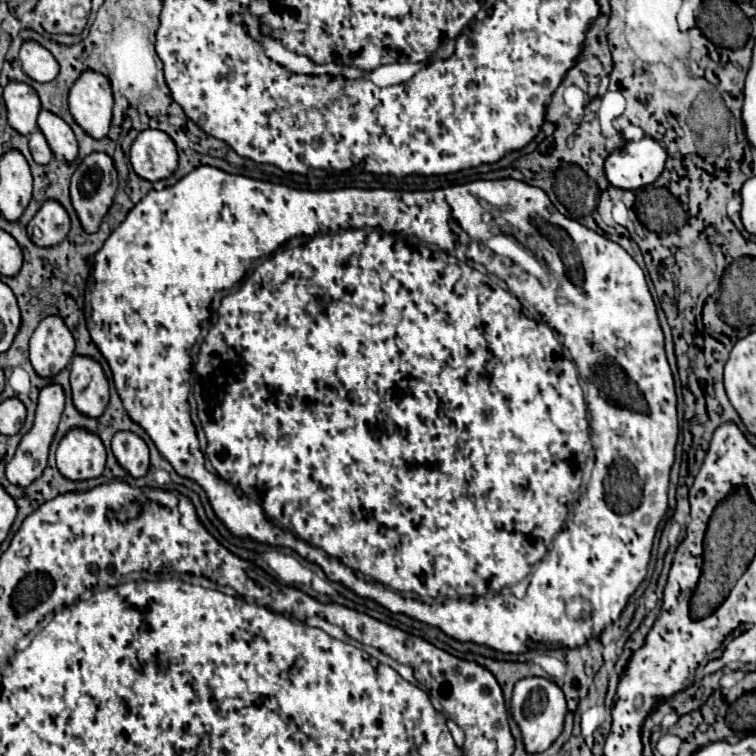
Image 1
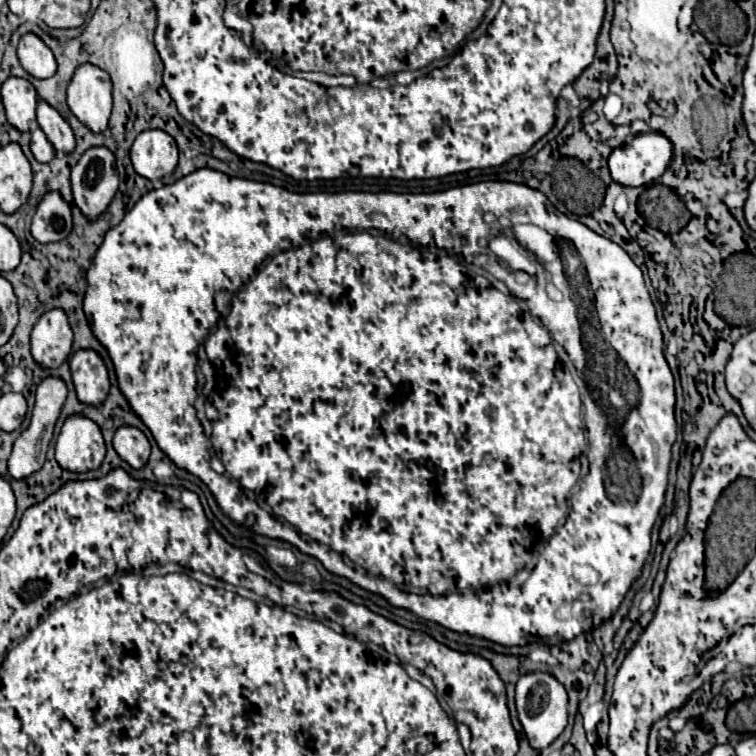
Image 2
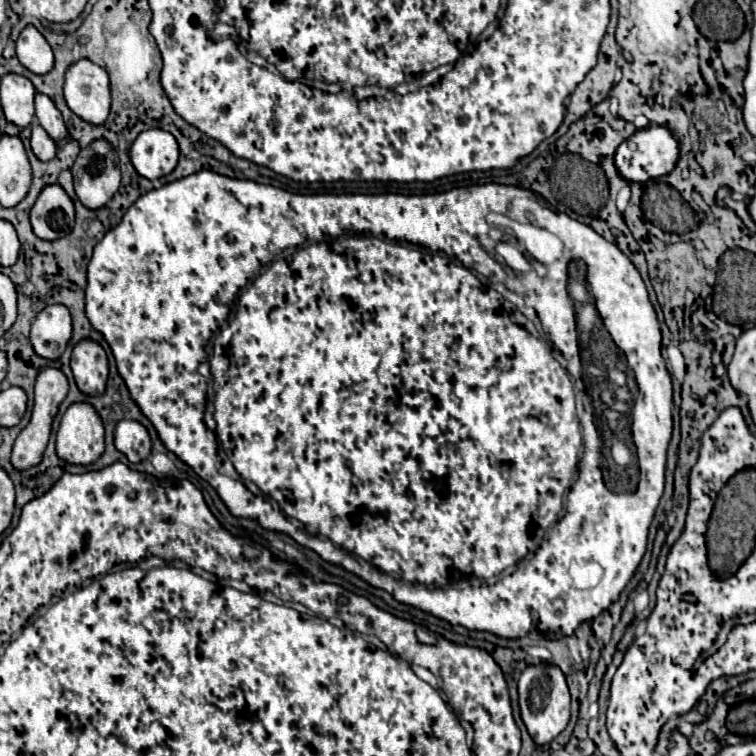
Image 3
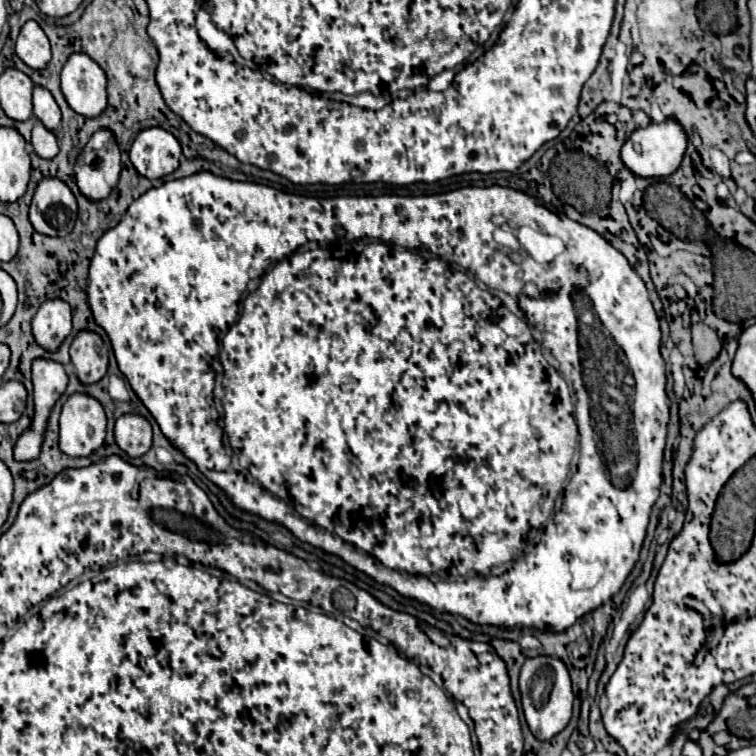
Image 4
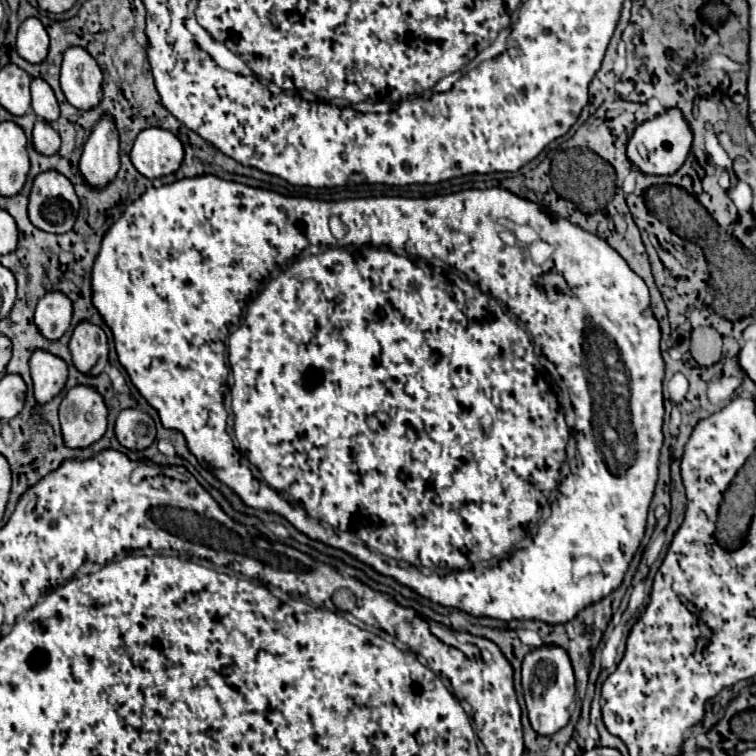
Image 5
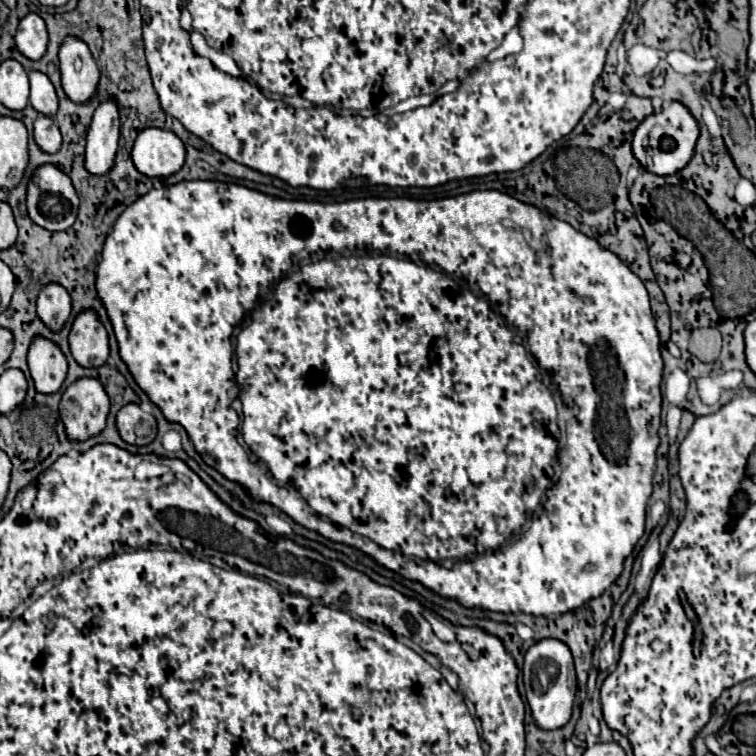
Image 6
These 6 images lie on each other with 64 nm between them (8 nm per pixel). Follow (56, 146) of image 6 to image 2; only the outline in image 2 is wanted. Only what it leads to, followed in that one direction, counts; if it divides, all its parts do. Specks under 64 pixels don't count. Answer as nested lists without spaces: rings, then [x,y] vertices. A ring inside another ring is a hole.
[[[38,126],[32,128],[30,150],[32,150],[32,154],[34,154],[34,158],[36,158],[38,162],[50,162],[50,160],[54,158],[54,154],[56,154],[54,148],[52,148],[52,144],[48,142],[48,138],[44,136],[44,132],[42,132]]]

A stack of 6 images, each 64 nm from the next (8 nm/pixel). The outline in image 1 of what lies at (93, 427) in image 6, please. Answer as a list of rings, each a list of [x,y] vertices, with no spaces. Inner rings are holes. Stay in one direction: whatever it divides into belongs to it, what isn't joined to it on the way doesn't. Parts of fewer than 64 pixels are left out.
[[[74,428],[68,432],[56,452],[56,466],[60,474],[72,482],[98,478],[106,464],[106,450],[102,440],[88,432]]]

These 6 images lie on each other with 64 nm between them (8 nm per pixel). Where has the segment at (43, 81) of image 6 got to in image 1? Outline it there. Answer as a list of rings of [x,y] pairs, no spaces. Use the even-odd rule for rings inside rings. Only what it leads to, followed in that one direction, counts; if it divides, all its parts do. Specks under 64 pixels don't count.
[[[48,110],[40,112],[38,126],[40,126],[40,130],[44,130],[50,150],[62,154],[68,164],[74,164],[74,160],[78,156],[78,142],[76,142],[74,132],[70,130],[70,126]]]

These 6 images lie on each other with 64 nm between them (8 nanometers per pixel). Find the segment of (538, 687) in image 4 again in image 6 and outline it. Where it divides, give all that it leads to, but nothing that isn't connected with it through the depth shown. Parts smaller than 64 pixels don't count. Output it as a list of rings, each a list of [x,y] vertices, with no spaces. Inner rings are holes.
[[[538,640],[524,658],[524,688],[526,688],[526,700],[532,710],[532,718],[538,728],[542,730],[556,730],[568,724],[576,694],[576,674],[574,674],[574,662],[572,654],[566,644],[560,640]]]

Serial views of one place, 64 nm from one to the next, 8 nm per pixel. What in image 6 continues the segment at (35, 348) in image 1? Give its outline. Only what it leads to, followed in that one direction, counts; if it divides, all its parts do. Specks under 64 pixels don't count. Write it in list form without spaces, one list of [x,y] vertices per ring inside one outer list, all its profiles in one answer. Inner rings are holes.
[[[48,284],[42,288],[40,296],[38,296],[38,318],[52,330],[52,332],[60,332],[66,324],[66,320],[70,318],[70,310],[72,310],[72,300],[68,296],[68,292],[64,292],[64,288],[60,288],[60,284]]]

